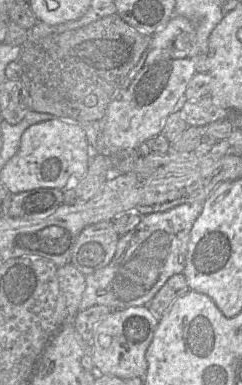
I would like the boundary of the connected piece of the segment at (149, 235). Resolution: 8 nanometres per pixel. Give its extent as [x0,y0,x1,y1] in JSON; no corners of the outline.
[79,201,204,311]

